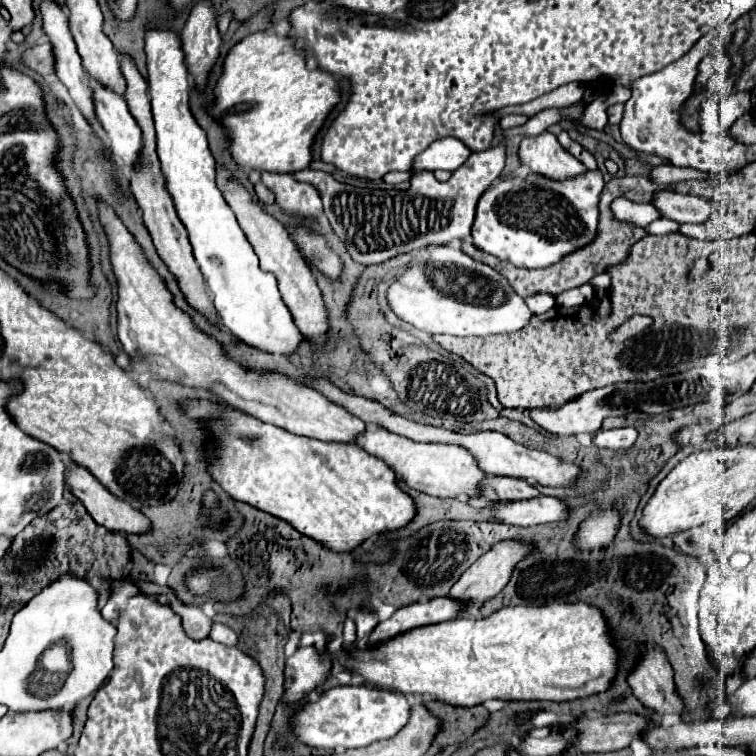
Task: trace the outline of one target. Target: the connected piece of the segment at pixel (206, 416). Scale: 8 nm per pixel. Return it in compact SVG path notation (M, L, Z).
M209 400L187 402L187 414L191 418L207 420L215 440L213 458L209 462L209 474L221 484L221 488L235 500L255 506L279 520L291 524L303 536L315 540L331 552L355 552L373 536L389 534L405 528L417 516L415 500L397 486L395 472L377 456L367 454L359 446L325 444L319 440L303 438L271 424L259 422L239 410L223 408Z

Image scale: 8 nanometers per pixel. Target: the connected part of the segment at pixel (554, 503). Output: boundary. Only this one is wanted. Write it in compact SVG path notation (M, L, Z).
M539 496L535 502L517 502L517 506L499 506L499 510L491 510L491 518L513 524L513 526L535 526L547 522L569 520L571 508L559 498Z

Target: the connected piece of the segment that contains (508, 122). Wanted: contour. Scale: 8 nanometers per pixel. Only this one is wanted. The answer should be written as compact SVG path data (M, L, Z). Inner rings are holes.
M507 114L501 118L501 128L507 130L507 128L513 128L513 126L521 126L527 122L527 116L523 114Z

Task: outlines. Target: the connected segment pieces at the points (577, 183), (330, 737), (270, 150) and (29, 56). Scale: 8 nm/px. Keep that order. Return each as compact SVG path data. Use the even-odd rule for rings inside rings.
M591 170L583 178L571 178L571 182L551 182L539 176L499 180L479 200L471 230L473 244L515 266L553 266L595 240L601 190L603 174L599 170Z
M365 684L339 686L323 692L317 702L307 702L293 720L293 732L297 740L307 746L343 752L395 736L409 722L409 714L411 702L401 692L379 690Z
M255 32L231 48L223 76L215 86L211 114L231 136L231 154L239 166L297 172L309 166L311 146L331 110L341 102L339 82L325 70L309 70L305 54L289 36Z
M49 42L39 44L35 48L29 48L23 54L23 60L31 70L35 70L41 76L55 74L55 54L53 54L53 46Z

